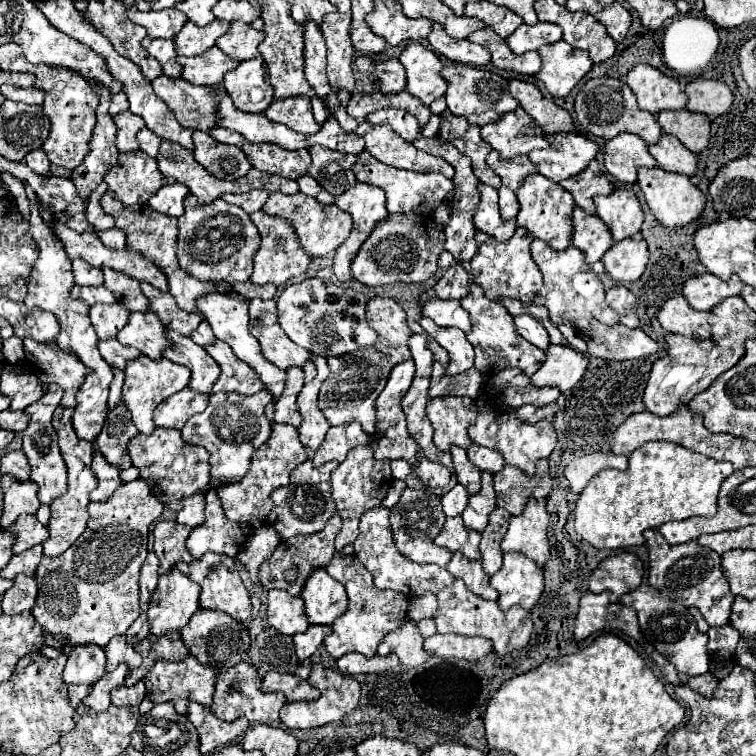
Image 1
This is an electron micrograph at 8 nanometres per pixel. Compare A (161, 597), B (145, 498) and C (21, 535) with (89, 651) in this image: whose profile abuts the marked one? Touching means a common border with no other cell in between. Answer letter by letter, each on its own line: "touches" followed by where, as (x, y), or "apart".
A: apart
B: touches (86, 644)
C: apart

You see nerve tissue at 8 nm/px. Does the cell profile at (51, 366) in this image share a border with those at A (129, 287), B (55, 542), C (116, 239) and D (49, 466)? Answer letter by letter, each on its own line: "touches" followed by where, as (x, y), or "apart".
A: apart
B: touches (66, 407)
C: apart
D: touches (59, 387)

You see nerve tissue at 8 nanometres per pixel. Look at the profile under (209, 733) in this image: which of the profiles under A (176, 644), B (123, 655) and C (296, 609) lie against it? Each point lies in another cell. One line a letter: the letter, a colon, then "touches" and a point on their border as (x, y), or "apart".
A: apart
B: apart
C: apart

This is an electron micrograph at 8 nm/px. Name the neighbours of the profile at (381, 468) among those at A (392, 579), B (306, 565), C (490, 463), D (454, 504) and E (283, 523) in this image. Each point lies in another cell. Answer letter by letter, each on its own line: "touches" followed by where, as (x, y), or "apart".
A: touches (360, 519)
B: touches (338, 531)
C: apart
D: apart
E: touches (330, 488)

